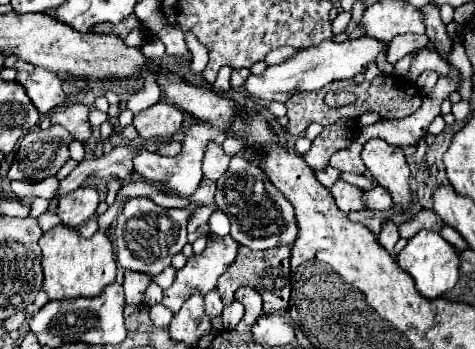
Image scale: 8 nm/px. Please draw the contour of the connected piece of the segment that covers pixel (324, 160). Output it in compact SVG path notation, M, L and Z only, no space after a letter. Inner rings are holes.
M329 127L329 129L325 129L325 131L323 131L315 141L313 141L311 151L305 153L303 159L305 159L305 163L307 163L311 169L319 171L319 169L327 167L331 155L333 155L335 151L343 149L343 147L345 147L345 143L343 143L341 137L331 139L331 127ZM325 137L327 137L327 139L325 139Z

